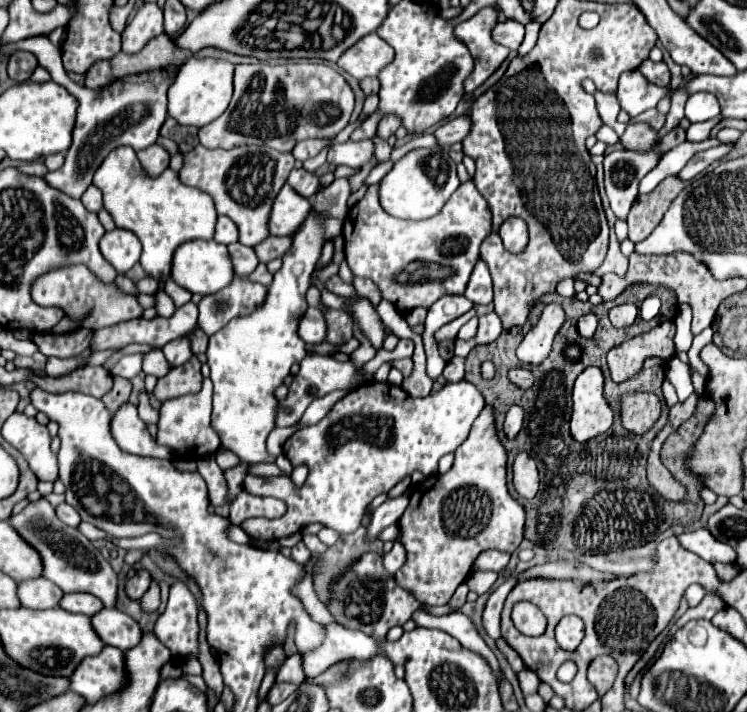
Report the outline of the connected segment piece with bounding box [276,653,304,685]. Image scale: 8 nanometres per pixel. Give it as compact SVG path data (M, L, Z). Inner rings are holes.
M300 653L292 655L278 671L278 677L276 681L290 681L290 683L300 683L304 677L302 677L302 665L300 665Z

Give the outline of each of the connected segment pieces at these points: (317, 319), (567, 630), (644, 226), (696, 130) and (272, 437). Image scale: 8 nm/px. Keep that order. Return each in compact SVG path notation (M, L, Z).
M308 307L308 311L298 323L298 335L306 343L320 343L326 339L326 321L320 309Z
M566 617L556 627L556 641L564 651L574 651L584 637L584 623L576 617Z
M678 177L664 179L652 193L638 195L634 207L628 213L628 237L638 243L644 241L654 227L662 221L672 199L684 189L684 183Z
M718 115L718 117L712 119L712 121L690 125L690 129L688 129L688 141L702 141L704 137L708 137L710 129L712 129L714 125L718 125L718 121L722 121L722 119L724 119L724 115Z
M296 424L296 427L288 427L288 429L274 429L274 431L268 435L268 453L272 453L274 457L282 455L282 443L284 443L296 429L301 428L301 425Z

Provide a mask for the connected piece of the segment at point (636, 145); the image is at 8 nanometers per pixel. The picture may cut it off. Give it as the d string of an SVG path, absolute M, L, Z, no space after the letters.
M628 123L628 129L620 137L620 141L626 149L646 149L658 143L658 135L654 135L654 131L646 127L646 123Z

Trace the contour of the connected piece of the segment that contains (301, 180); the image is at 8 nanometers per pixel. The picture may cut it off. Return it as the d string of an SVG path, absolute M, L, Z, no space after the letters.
M292 169L290 177L288 177L288 185L302 197L312 197L318 189L318 177L314 173L308 173L304 169Z

